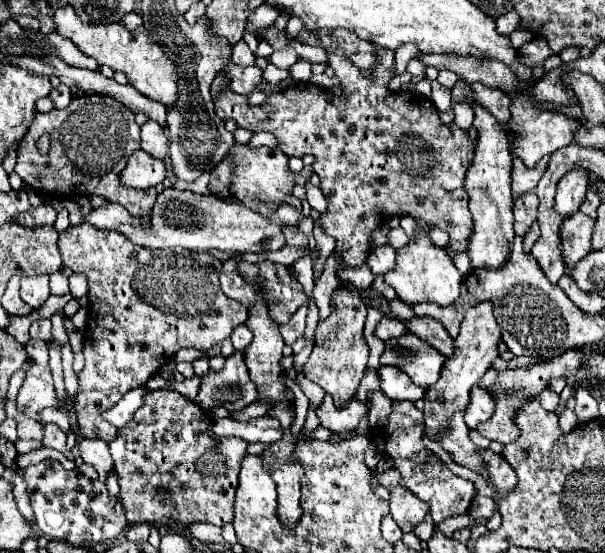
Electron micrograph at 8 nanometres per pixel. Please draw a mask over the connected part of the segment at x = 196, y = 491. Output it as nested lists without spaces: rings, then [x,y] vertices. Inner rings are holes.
[[[153,390],[143,396],[143,406],[109,444],[129,524],[191,526],[209,522],[223,526],[231,522],[239,470],[249,442],[215,436],[209,430],[211,422],[199,404],[175,390]]]

